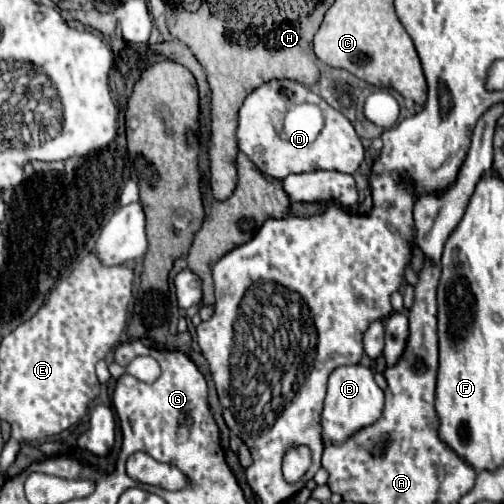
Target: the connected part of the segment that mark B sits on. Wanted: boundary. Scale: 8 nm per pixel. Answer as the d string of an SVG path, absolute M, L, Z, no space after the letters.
M361 364L339 366L331 372L329 384L327 384L325 408L321 416L323 438L335 444L341 444L363 426L373 424L381 416L381 410L383 410L383 390L375 384L373 372Z

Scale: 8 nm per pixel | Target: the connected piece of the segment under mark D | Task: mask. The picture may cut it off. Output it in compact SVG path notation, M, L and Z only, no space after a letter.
M293 80L265 82L245 98L239 110L237 146L263 174L277 180L311 170L353 174L365 156L353 124L307 86Z

